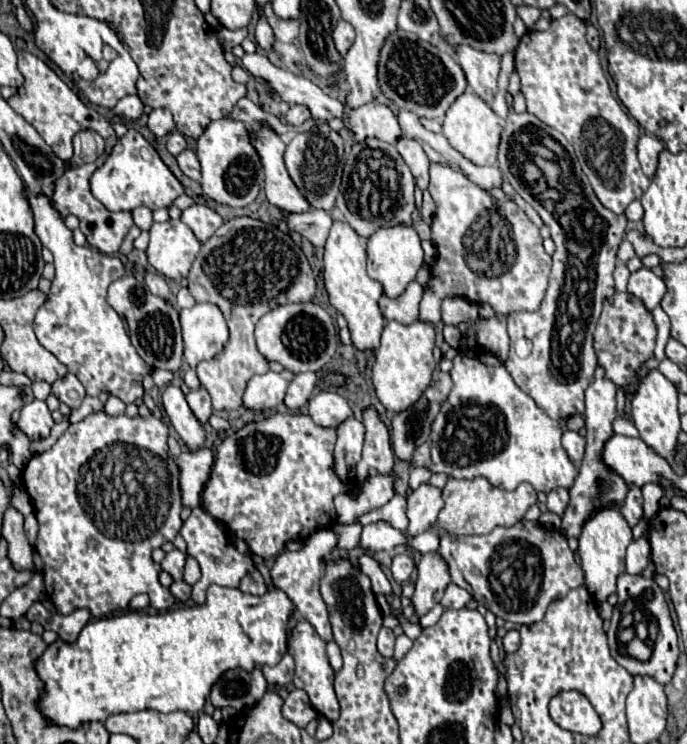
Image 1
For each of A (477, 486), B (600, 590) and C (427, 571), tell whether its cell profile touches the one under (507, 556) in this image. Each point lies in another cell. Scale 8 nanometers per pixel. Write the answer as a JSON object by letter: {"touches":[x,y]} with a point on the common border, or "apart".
{"A":{"touches":[476,533]},"B":{"touches":[583,573]},"C":{"touches":[446,564]}}

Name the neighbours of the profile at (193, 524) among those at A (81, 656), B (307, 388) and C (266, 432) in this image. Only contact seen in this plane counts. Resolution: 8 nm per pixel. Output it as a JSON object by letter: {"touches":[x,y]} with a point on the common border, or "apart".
{"A":{"touches":[208,588]},"B":"apart","C":{"touches":[214,518]}}

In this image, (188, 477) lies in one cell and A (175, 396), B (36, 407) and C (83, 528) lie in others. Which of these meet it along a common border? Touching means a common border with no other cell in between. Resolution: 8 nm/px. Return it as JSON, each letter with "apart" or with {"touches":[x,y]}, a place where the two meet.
{"A":{"touches":[185,446]},"B":"apart","C":{"touches":[177,467]}}

